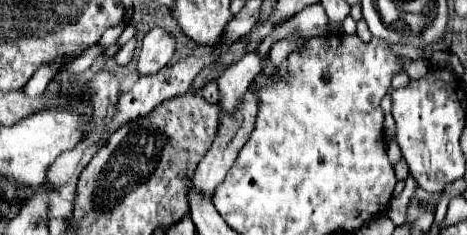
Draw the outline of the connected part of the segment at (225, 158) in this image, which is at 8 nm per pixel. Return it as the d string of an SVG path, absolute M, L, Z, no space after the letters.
M248 89L246 95L244 95L244 105L240 107L240 111L234 115L234 117L228 117L228 115L220 115L220 127L218 127L218 137L214 139L214 145L210 147L210 151L206 153L206 157L200 161L196 173L194 173L194 189L196 193L200 193L202 197L206 199L212 199L214 197L214 191L216 187L222 183L222 179L226 177L228 169L232 167L236 155L238 155L238 149L242 147L242 143L246 141L246 137L250 137L250 131L254 127L254 119L256 119L256 97L252 95L252 91Z

